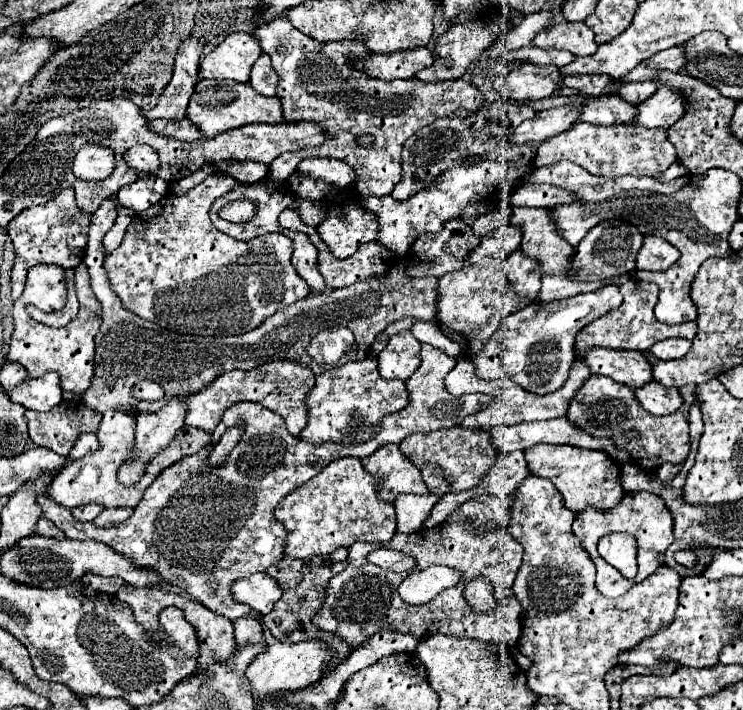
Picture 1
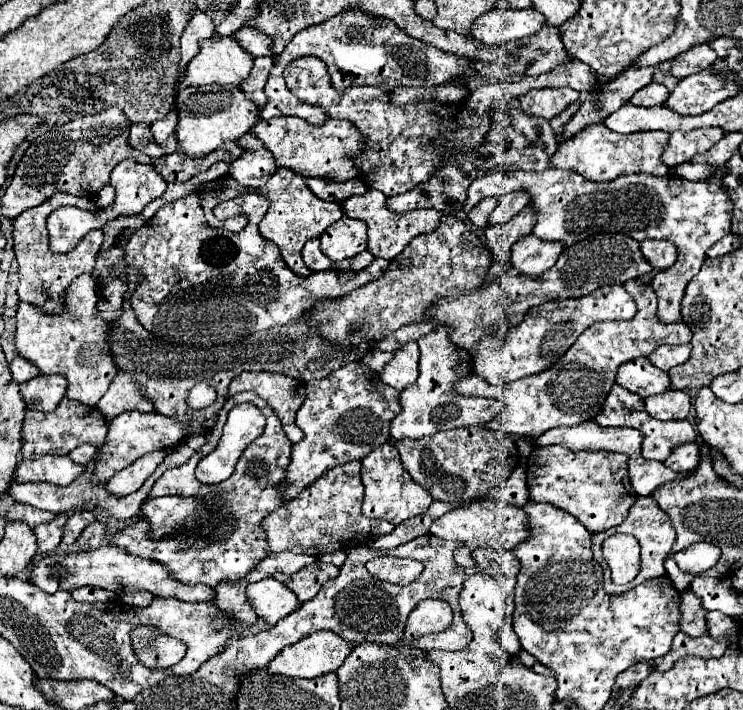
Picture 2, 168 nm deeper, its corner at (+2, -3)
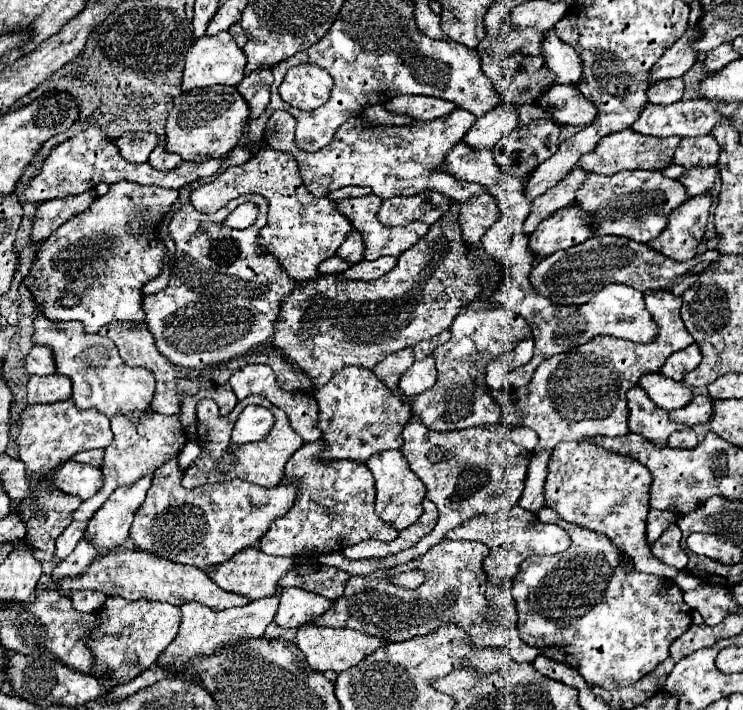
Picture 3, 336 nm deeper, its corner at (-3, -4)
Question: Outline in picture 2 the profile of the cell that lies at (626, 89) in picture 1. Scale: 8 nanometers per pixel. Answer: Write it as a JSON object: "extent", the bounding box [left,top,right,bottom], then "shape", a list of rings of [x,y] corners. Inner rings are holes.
{"extent":[629,83,669,107],"shape":[[[649,83],[647,87],[643,87],[643,91],[637,91],[629,103],[633,105],[641,105],[641,107],[653,107],[653,105],[663,105],[663,101],[667,99],[669,91],[665,85],[661,83]]]}

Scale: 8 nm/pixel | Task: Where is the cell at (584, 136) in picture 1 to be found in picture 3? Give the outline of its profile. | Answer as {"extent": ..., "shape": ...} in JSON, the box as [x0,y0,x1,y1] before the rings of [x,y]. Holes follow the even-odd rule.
{"extent":[580,128,680,176],"shape":[[[628,128],[628,130],[620,130],[620,132],[614,132],[606,138],[602,138],[600,144],[592,152],[588,152],[580,158],[580,164],[588,172],[606,174],[606,176],[612,176],[622,170],[662,170],[672,164],[672,156],[674,156],[678,142],[680,142],[678,136],[654,138],[654,136],[638,134],[632,128]]]}

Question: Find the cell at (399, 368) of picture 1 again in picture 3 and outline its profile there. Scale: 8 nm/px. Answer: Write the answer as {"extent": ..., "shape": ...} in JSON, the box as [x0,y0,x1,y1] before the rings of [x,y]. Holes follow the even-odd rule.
{"extent":[400,356,436,398],"shape":[[[426,356],[424,360],[416,360],[400,378],[400,390],[408,396],[414,398],[422,392],[426,392],[428,388],[432,388],[436,384],[436,368],[434,368],[434,358]]]}

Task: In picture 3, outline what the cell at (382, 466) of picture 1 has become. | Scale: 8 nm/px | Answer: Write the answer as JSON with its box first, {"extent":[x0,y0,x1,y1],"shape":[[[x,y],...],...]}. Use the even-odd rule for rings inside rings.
{"extent":[366,450,426,530],"shape":[[[396,450],[378,452],[366,462],[366,466],[370,468],[376,480],[376,514],[396,530],[404,530],[412,526],[422,514],[422,500],[426,496],[426,488],[422,480],[416,478],[414,472],[410,470],[404,454]]]}

